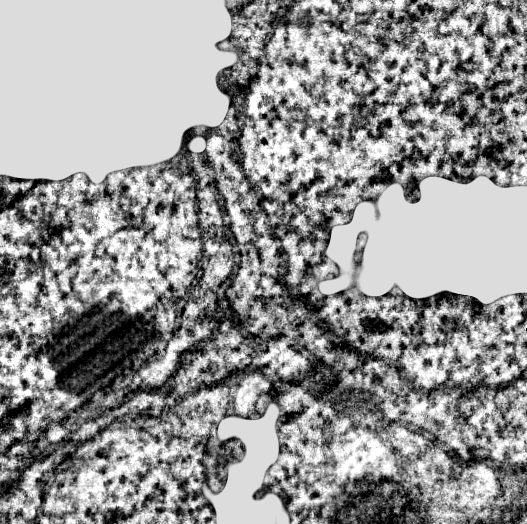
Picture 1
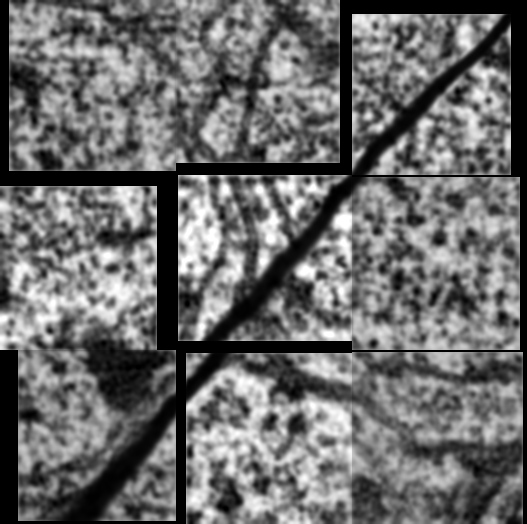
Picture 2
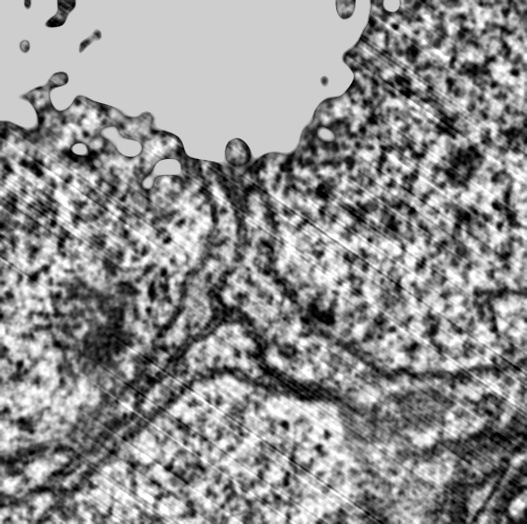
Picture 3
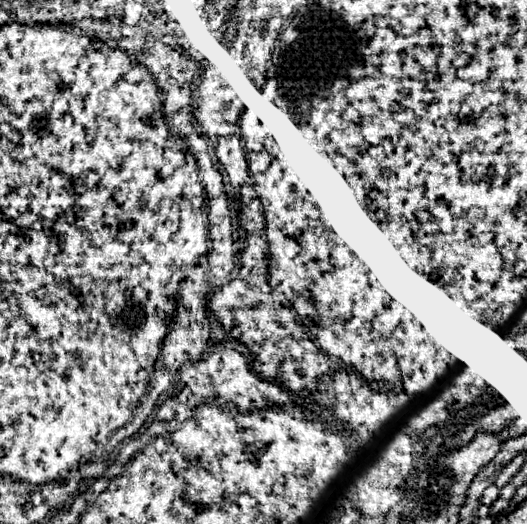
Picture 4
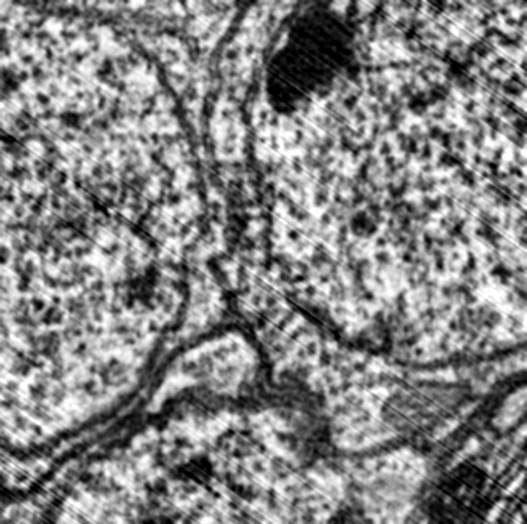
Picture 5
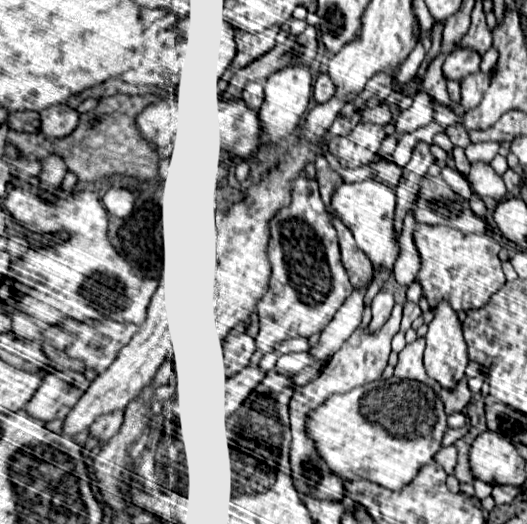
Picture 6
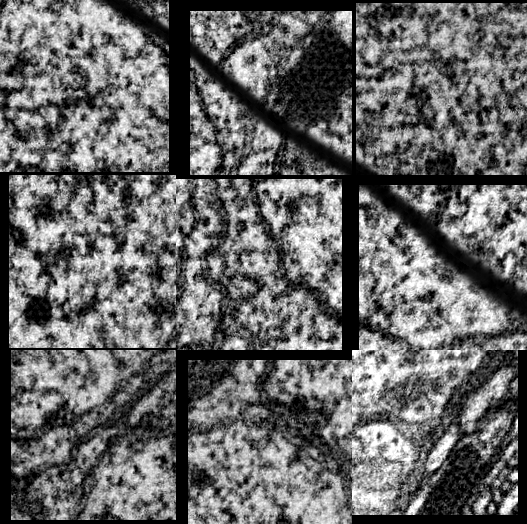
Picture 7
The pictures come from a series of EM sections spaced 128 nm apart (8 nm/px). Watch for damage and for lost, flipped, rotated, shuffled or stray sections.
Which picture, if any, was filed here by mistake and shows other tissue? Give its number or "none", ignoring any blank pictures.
6

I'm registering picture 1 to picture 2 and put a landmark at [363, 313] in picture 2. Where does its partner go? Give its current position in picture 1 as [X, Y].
[393, 333]

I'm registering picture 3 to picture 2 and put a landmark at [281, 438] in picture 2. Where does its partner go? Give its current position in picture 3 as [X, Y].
[285, 447]

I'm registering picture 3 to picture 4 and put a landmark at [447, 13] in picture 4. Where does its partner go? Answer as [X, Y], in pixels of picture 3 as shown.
[425, 10]

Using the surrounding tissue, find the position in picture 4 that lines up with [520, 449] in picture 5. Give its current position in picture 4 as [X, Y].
[494, 443]

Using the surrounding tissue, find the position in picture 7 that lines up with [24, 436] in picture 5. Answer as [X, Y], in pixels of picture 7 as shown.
[39, 426]

